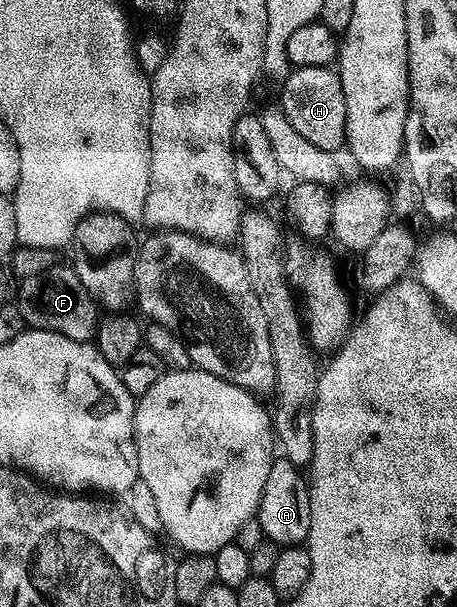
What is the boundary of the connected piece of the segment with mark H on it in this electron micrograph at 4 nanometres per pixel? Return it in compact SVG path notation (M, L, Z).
M322 67L293 68L283 78L278 104L286 119L302 138L309 140L322 151L339 154L348 140L346 131L346 95L342 91L342 79L335 68Z

